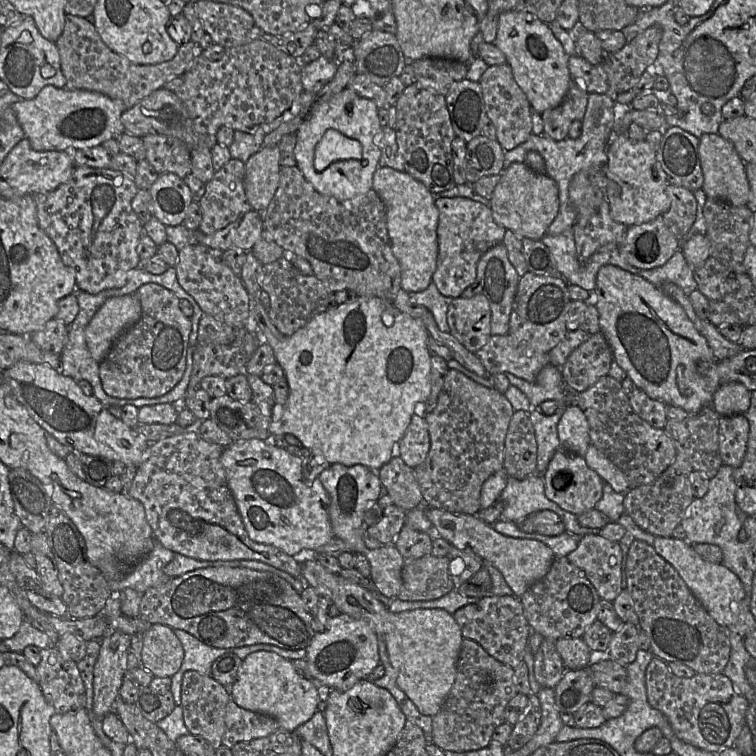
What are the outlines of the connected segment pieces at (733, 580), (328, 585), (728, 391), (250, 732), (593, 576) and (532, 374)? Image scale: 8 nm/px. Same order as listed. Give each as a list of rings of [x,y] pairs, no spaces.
[[[655,536],[653,547],[679,574],[709,616],[719,625],[729,627],[736,620],[736,607],[745,596],[740,579],[722,563],[711,563],[700,557],[692,544],[673,537]]]
[[[316,559],[303,560],[301,579],[320,597],[331,599],[341,614],[365,622],[386,641],[389,659],[397,671],[397,685],[424,715],[435,716],[445,703],[456,679],[464,637],[454,616],[444,609],[390,612],[368,588],[326,570]]]
[[[728,382],[718,387],[712,407],[721,416],[744,414],[750,406],[751,391],[740,382]]]
[[[230,699],[226,707],[225,730],[221,742],[231,749],[238,742],[268,736],[279,727],[274,718],[244,709]]]
[[[585,534],[567,558],[585,573],[601,599],[613,602],[623,591],[619,542],[608,540],[600,534]]]
[[[511,334],[492,335],[488,343],[475,354],[489,375],[510,373],[534,382],[549,361],[549,355],[534,351],[530,345],[520,344]]]

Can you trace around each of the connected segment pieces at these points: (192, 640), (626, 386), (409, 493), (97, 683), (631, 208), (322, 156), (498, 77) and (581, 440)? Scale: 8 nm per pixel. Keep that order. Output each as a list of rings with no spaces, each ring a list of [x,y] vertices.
[[[173,629],[173,631],[184,651],[181,667],[178,672],[171,677],[169,691],[173,695],[175,706],[180,706],[181,703],[181,684],[185,672],[197,671],[202,675],[211,676],[213,662],[225,654],[233,653],[244,660],[251,653],[269,651],[277,653],[290,661],[304,659],[307,655],[306,649],[285,650],[270,644],[255,644],[236,648],[215,648],[204,644],[186,631],[178,629]]]
[[[628,376],[621,384],[635,413],[652,427],[663,429],[667,421],[667,404],[649,397]]]
[[[394,455],[376,473],[396,506],[408,512],[424,505],[414,468],[407,466],[398,455]]]
[[[108,631],[100,641],[100,651],[94,667],[92,717],[103,718],[113,710],[126,673],[125,661],[131,635]]]
[[[612,131],[605,174],[610,180],[607,201],[614,221],[631,227],[653,221],[669,210],[671,200],[666,192],[669,182],[657,160],[656,150],[646,140],[632,141],[628,132],[616,134]]]
[[[328,129],[315,148],[314,168],[324,171],[331,163],[339,160],[362,157],[362,146],[359,141],[348,138],[335,129]]]
[[[508,64],[489,66],[479,84],[482,89],[486,114],[496,129],[496,140],[505,151],[517,148],[532,134],[532,106],[516,83]]]
[[[575,403],[568,404],[557,428],[561,448],[585,458],[591,440],[589,423],[581,408]]]

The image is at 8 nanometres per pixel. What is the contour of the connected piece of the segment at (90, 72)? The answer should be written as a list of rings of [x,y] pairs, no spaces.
[[[67,14],[63,31],[56,41],[60,54],[62,73],[66,78],[65,88],[87,90],[120,100],[127,109],[147,97],[153,91],[178,76],[182,76],[192,60],[201,53],[193,41],[179,46],[175,57],[154,65],[139,65],[112,51],[101,39],[91,20]]]

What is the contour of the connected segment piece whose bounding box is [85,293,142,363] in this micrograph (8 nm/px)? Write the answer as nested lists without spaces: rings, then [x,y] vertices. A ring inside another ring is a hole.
[[[136,293],[107,299],[85,330],[86,344],[92,358],[100,363],[115,340],[138,322],[141,313],[141,303]]]

